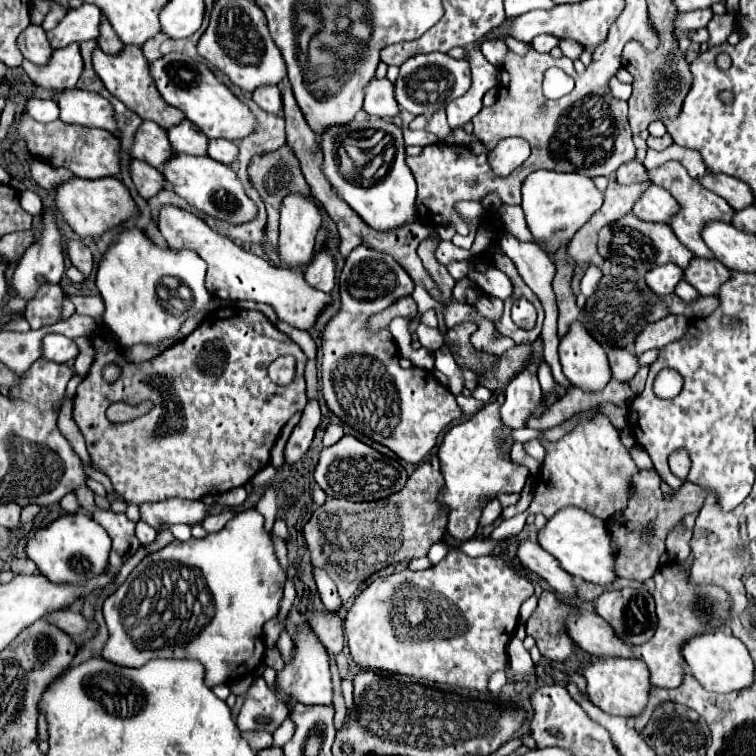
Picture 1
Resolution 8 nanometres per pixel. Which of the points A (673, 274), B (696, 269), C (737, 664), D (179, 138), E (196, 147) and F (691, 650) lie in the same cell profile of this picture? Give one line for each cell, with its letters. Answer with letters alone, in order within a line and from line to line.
A
B
C F
D E

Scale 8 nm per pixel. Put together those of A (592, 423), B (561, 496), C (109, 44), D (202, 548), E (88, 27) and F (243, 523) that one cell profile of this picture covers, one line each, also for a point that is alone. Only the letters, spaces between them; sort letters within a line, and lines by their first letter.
A B
C
D F
E

